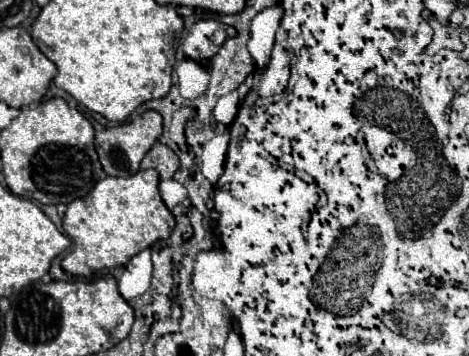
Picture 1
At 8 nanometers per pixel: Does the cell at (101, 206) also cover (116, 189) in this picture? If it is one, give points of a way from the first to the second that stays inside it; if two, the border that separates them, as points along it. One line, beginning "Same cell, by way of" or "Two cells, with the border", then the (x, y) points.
Same cell, by way of (101, 204)

